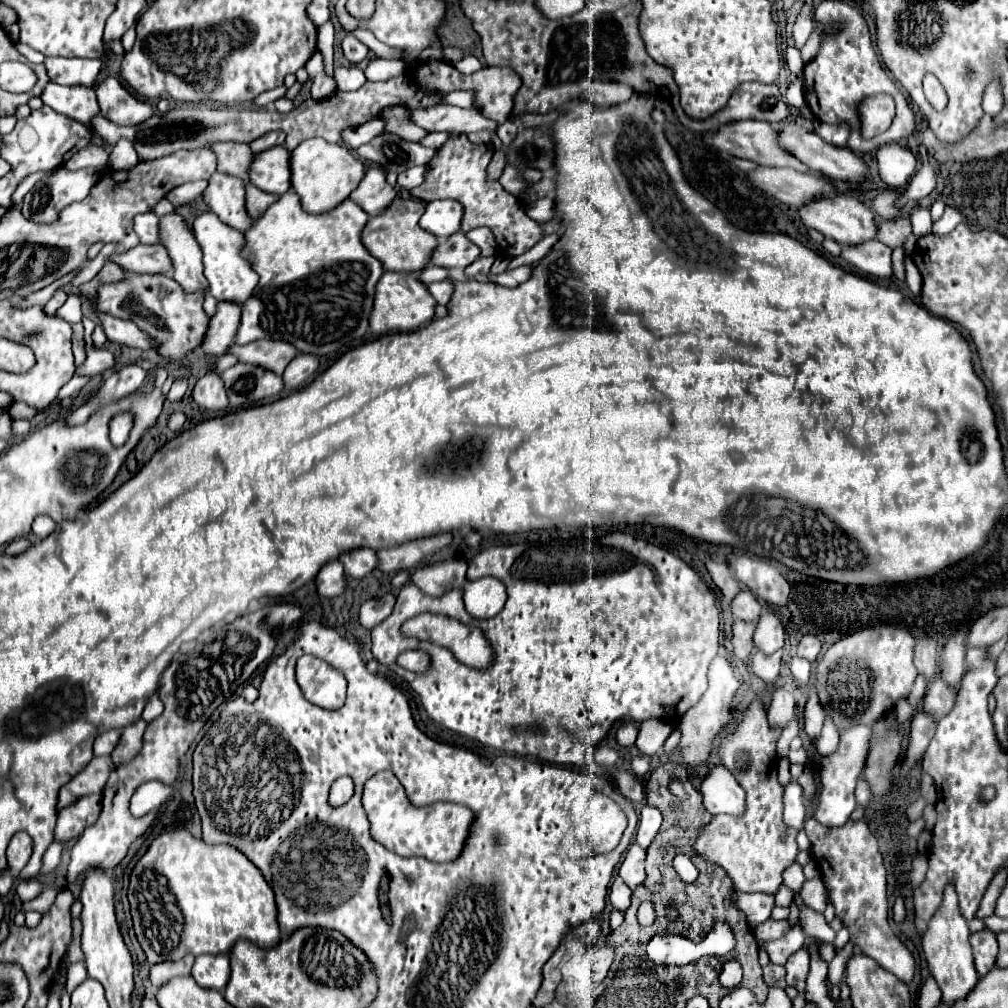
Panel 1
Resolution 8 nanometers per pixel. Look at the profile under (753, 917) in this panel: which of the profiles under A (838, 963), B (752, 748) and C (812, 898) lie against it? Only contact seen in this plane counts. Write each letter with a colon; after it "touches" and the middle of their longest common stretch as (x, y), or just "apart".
A: apart
B: touches (754, 892)
C: apart

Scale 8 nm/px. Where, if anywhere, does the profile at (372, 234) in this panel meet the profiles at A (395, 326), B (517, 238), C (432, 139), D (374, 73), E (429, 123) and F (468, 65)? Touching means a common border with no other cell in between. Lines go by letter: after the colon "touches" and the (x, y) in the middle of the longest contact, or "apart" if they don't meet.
A: touches (400, 270)
B: touches (418, 199)
C: apart
D: apart
E: apart
F: apart

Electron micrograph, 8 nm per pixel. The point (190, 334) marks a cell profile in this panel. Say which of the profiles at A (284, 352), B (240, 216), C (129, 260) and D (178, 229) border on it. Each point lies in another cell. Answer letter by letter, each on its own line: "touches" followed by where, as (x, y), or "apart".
A: apart
B: apart
C: touches (148, 273)
D: touches (183, 288)

